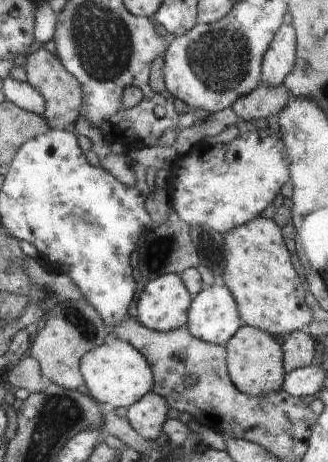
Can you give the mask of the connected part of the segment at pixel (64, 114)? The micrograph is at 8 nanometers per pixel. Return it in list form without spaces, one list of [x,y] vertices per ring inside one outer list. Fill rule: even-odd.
[[[37,46],[27,57],[25,65],[27,81],[45,99],[45,114],[51,129],[78,133],[78,122],[82,117],[84,101],[83,83],[65,65],[61,58],[44,46]]]

